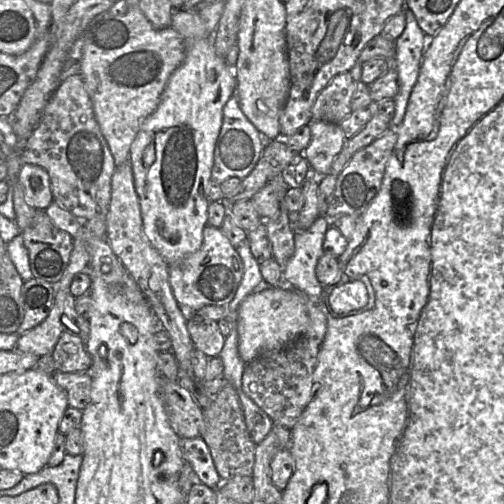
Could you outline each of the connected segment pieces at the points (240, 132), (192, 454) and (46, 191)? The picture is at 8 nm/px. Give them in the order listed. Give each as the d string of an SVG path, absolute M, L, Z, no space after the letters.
M232 96L223 109L223 123L214 150L211 180L220 185L232 177L245 179L257 165L265 147L264 138L241 110L238 98Z
M201 436L181 439L186 461L190 463L199 481L212 489L217 489L221 483L211 452Z
M23 163L19 182L23 187L25 202L29 206L45 211L54 201L49 175L41 167Z

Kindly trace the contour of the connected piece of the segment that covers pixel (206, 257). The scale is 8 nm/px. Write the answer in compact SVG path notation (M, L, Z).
M206 225L203 229L203 242L198 251L168 265L169 281L174 297L180 309L186 309L187 313L194 313L196 310L208 305L226 307L237 292L242 280L243 270L243 262L237 249L230 243L220 228L209 225Z

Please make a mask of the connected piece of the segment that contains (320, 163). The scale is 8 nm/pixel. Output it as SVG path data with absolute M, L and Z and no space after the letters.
M311 119L308 126L311 141L303 151L304 157L320 182L329 174L334 159L344 148L347 139L339 124Z

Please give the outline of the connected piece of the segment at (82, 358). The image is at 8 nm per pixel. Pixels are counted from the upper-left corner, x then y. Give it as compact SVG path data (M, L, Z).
M66 331L60 335L51 355L55 369L60 372L88 371L92 365L82 339Z

